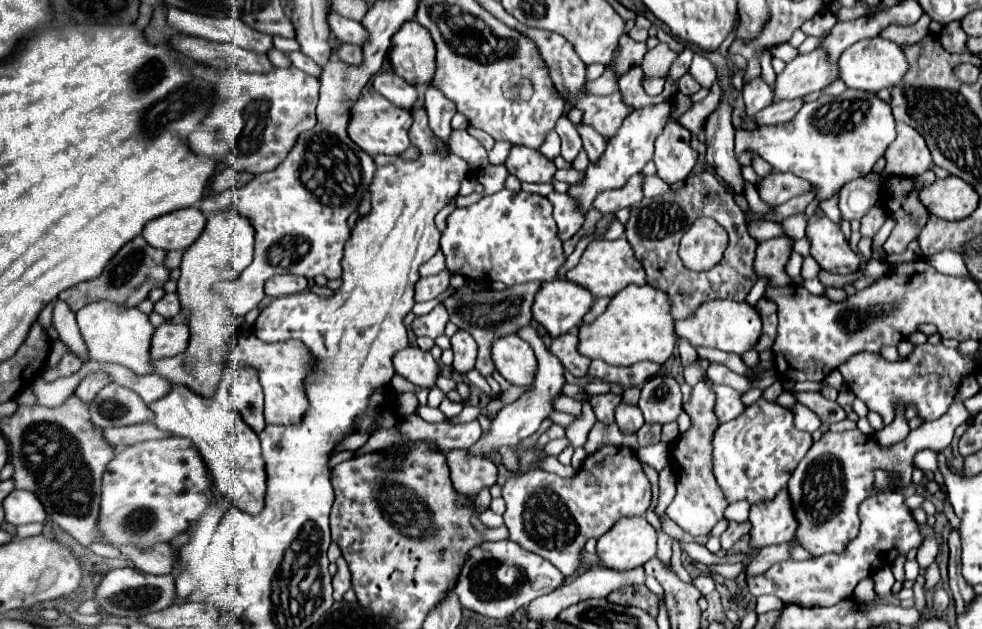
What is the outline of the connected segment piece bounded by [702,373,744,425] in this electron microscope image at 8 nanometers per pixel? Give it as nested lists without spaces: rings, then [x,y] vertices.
[[[704,373],[704,377],[702,377],[702,381],[708,383],[708,387],[712,387],[712,391],[716,393],[716,411],[714,411],[714,413],[716,413],[716,419],[718,419],[720,425],[726,423],[726,421],[732,421],[734,417],[738,417],[738,415],[744,411],[744,405],[742,405],[742,401],[740,401],[740,393],[738,393],[738,391],[726,387],[726,385],[716,385],[716,383],[712,383],[712,381],[706,377],[706,373]]]

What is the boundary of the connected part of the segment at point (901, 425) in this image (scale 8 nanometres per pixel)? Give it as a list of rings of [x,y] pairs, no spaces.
[[[896,405],[894,421],[876,433],[876,441],[880,445],[892,445],[896,441],[902,441],[908,433],[910,433],[910,427],[908,427],[908,419],[904,415],[904,407]]]

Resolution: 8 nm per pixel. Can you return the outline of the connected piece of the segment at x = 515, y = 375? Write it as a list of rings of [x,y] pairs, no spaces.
[[[506,335],[492,343],[492,363],[500,375],[514,385],[532,385],[536,373],[536,359],[532,347],[518,335]]]

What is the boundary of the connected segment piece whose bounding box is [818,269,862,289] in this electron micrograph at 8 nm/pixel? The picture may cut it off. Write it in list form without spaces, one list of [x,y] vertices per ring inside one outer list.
[[[820,269],[820,273],[818,273],[818,279],[820,279],[820,283],[822,285],[826,285],[826,287],[844,287],[846,283],[854,283],[854,279],[858,279],[858,277],[862,277],[862,273],[858,271],[858,273],[854,273],[852,277],[840,277],[840,275],[832,275],[832,273],[828,273],[828,271],[824,271],[824,269]]]

